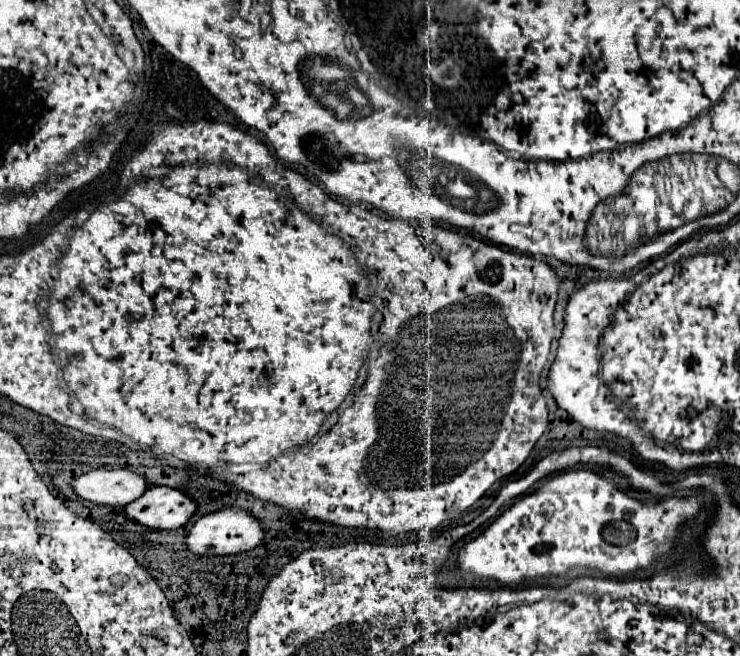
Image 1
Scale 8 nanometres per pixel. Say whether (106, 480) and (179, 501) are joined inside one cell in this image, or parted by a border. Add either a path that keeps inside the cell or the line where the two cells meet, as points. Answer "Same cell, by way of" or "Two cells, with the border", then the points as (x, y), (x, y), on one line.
Two cells, with the border (125, 507), (127, 504), (132, 503), (133, 500), (139, 499), (142, 495), (144, 495), (144, 493), (148, 490), (149, 486)

